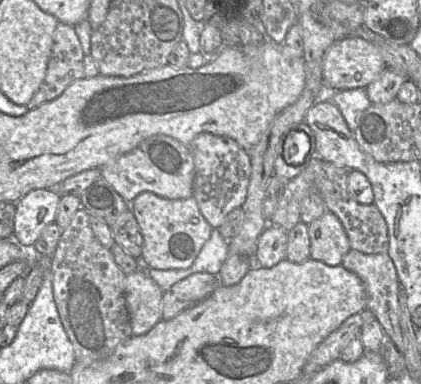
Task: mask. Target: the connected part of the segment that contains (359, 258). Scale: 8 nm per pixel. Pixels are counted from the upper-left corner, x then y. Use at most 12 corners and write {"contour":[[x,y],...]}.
{"contour":[[350,248],[340,265],[365,288],[366,309],[403,355],[400,282],[387,252]]}

